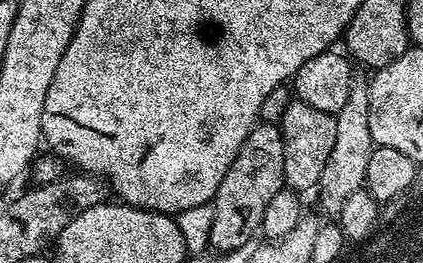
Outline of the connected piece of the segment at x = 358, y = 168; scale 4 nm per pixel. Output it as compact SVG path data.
M362 74L355 75L352 90L348 94L348 102L344 102L344 110L340 110L334 118L336 143L332 146L332 154L328 158L318 187L323 210L333 216L339 215L347 198L365 185L368 158L372 158L372 150L376 147L372 138L372 130L368 130L369 97L370 85L367 77L362 77Z

